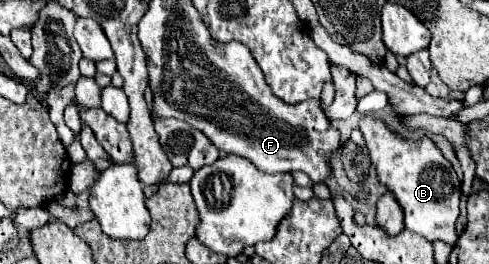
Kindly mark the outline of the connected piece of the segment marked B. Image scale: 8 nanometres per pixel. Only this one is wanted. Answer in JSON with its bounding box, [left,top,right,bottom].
[359,114,459,246]

